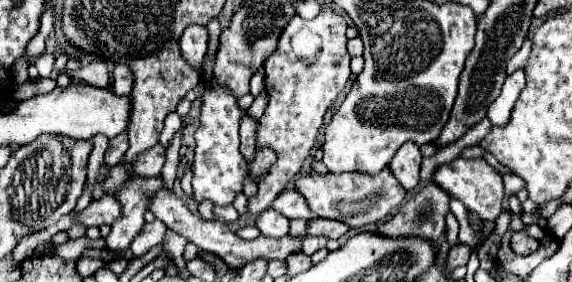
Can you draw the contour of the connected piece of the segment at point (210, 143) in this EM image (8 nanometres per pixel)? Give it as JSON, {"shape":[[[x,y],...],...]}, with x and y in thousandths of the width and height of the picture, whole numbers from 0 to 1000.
{"shape":[[[376,280],[355,294],[351,443],[341,465],[344,521],[337,578],[337,670],[344,720],[351,720],[351,706],[369,706],[376,727],[400,727],[425,663],[428,564],[418,543],[418,443],[428,394],[418,383],[414,362],[414,344],[400,316],[379,301]]]}

